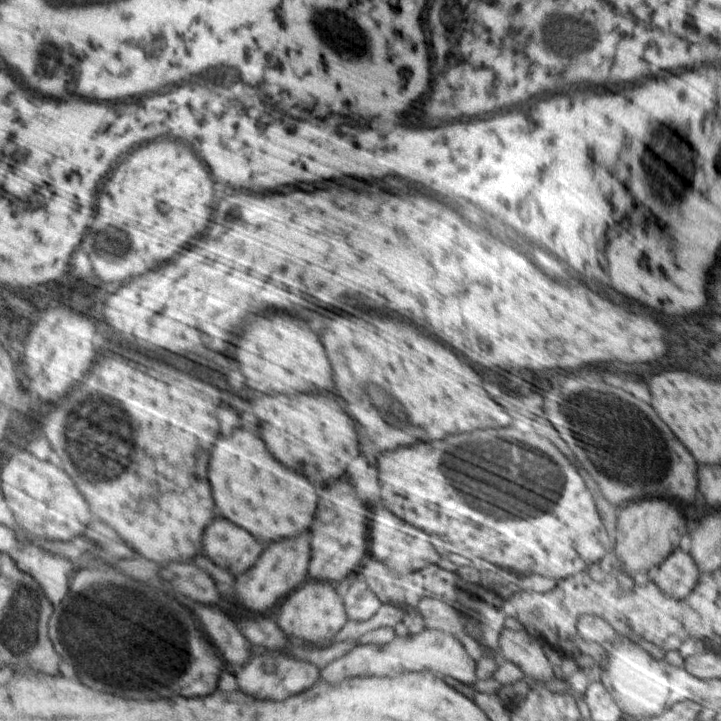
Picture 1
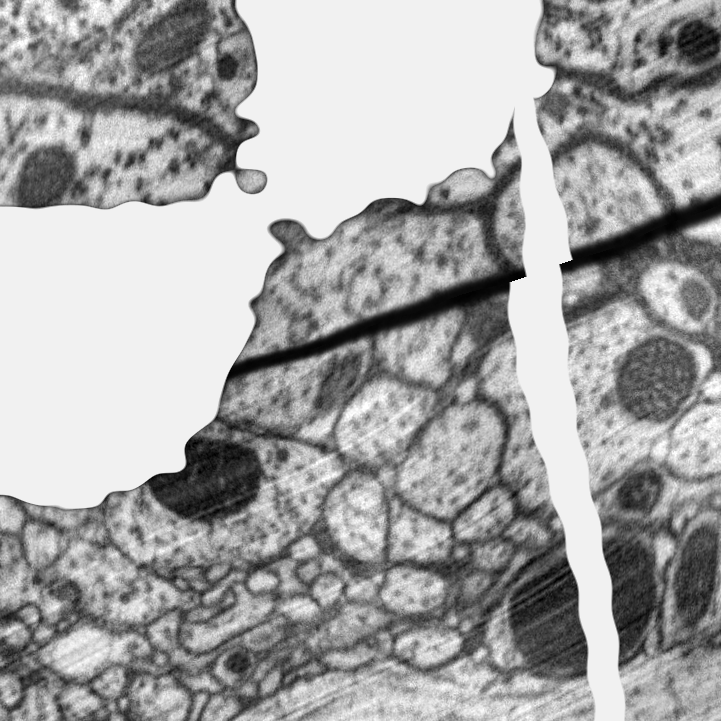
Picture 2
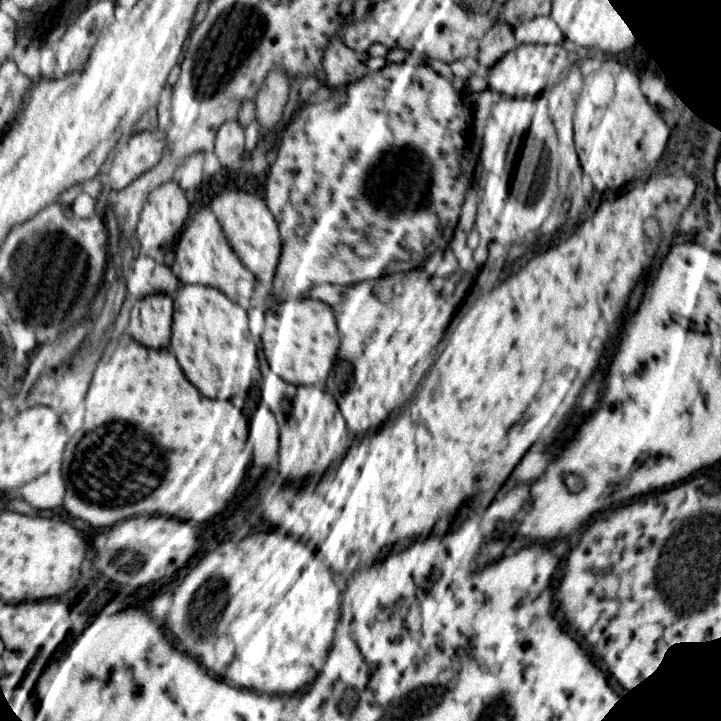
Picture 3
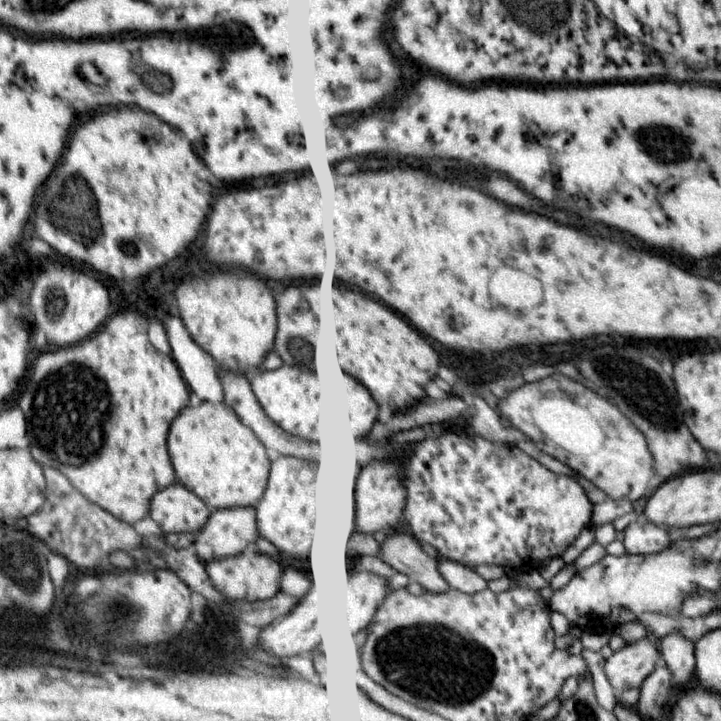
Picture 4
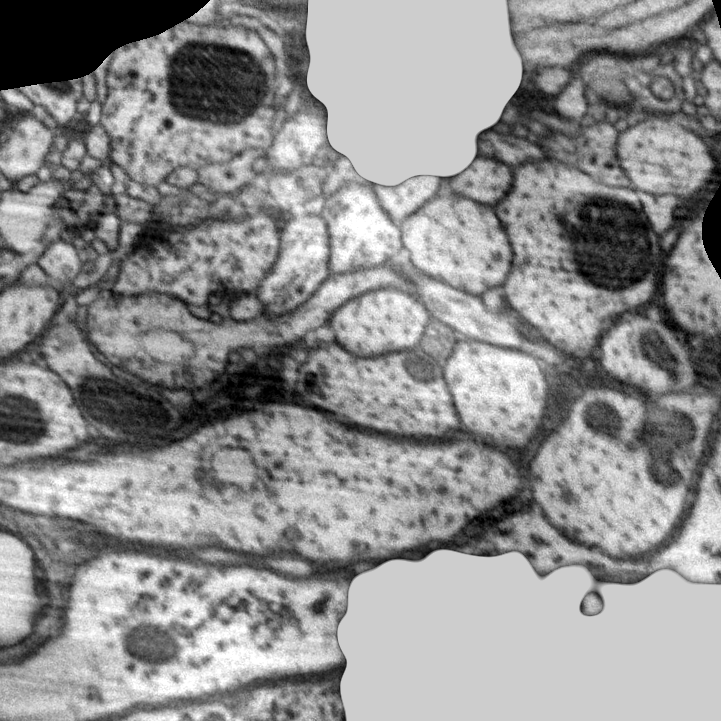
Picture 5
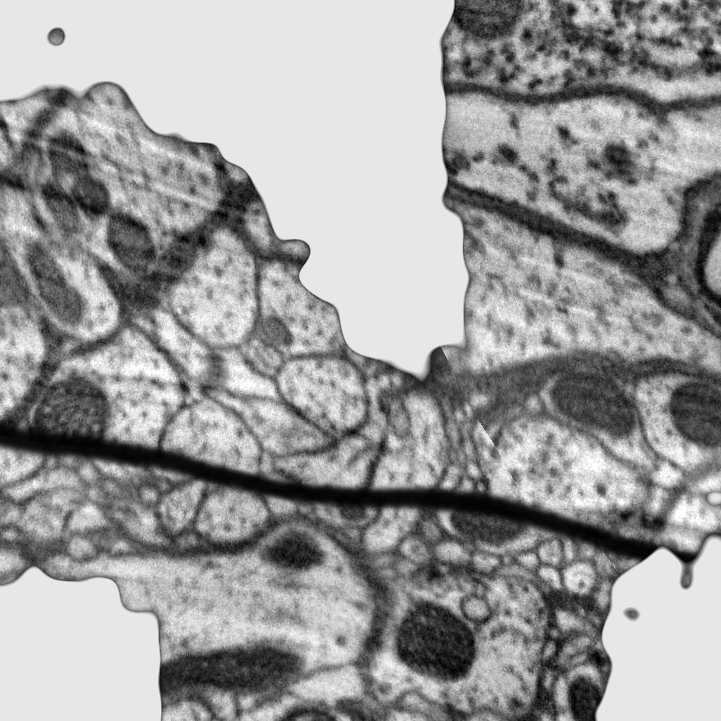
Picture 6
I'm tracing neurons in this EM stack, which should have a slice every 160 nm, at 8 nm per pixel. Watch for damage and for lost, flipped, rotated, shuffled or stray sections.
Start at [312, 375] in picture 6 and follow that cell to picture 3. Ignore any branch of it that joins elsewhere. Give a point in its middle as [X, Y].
[300, 341]

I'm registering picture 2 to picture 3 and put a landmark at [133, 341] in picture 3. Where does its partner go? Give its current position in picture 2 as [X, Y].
[530, 496]

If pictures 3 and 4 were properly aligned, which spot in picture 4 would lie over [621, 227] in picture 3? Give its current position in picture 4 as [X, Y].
[677, 316]

